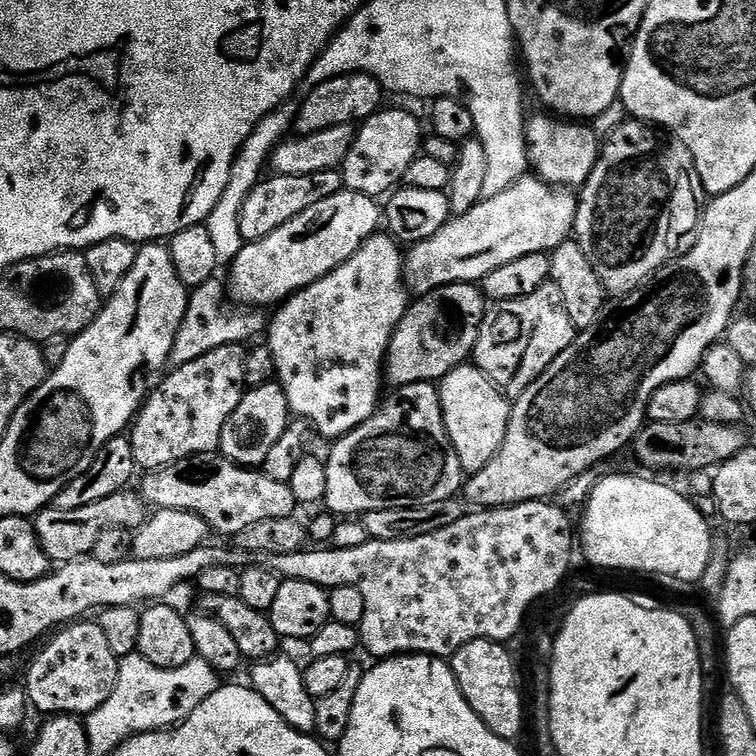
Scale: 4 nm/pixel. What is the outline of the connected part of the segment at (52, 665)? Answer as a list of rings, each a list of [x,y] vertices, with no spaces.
[[[73,622],[61,627],[43,645],[45,648],[33,658],[28,668],[27,703],[40,712],[48,712],[44,714],[49,717],[85,718],[91,715],[106,702],[118,680],[119,659],[102,635],[102,626],[99,622],[84,623],[88,622]]]

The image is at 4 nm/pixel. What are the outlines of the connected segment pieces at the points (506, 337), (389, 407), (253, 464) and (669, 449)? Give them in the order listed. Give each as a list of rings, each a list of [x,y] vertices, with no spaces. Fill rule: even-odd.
[[[551,282],[538,286],[534,294],[526,298],[501,300],[493,303],[484,313],[484,321],[478,334],[476,349],[471,359],[476,367],[498,386],[509,398],[520,396],[545,372],[576,340],[578,330],[566,314],[566,302],[562,302],[562,290]]]
[[[435,383],[411,384],[405,388],[395,389],[393,396],[383,401],[379,409],[362,426],[358,426],[350,434],[340,437],[331,445],[332,453],[326,456],[328,469],[326,470],[326,494],[323,503],[328,504],[327,511],[340,518],[360,518],[365,512],[377,512],[378,510],[394,510],[395,508],[413,508],[414,506],[430,506],[430,502],[442,502],[453,499],[461,491],[466,480],[466,473],[458,462],[458,454],[450,442],[450,434],[446,434],[446,422],[440,415],[440,389]]]
[[[273,382],[257,388],[248,388],[242,402],[238,402],[234,414],[230,414],[226,426],[222,426],[219,455],[243,467],[259,469],[266,462],[266,454],[270,454],[274,442],[282,438],[289,422],[290,413],[286,394],[281,390],[279,383]]]
[[[701,418],[691,420],[690,422],[682,422],[681,424],[653,424],[651,422],[645,423],[641,428],[640,433],[636,435],[636,439],[630,445],[630,452],[636,455],[636,460],[644,468],[649,468],[649,473],[660,474],[656,472],[682,472],[682,474],[689,474],[694,471],[712,470],[717,466],[725,464],[730,458],[734,458],[734,454],[738,454],[744,448],[749,447],[750,440],[744,437],[743,427],[733,425],[719,425],[718,422],[710,422]]]

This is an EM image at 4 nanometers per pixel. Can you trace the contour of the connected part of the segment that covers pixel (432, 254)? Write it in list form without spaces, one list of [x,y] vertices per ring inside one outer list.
[[[526,174],[502,190],[502,194],[494,194],[494,198],[489,200],[483,199],[466,214],[449,219],[448,224],[442,226],[442,230],[438,230],[438,234],[429,240],[411,245],[404,257],[404,283],[409,293],[423,294],[447,284],[483,282],[490,270],[498,270],[498,266],[506,266],[506,262],[514,262],[514,258],[526,258],[526,254],[550,254],[573,235],[577,203],[575,191],[547,184],[535,174]]]

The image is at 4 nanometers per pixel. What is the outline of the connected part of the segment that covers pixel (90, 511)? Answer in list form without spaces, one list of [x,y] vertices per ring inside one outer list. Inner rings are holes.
[[[125,490],[110,494],[110,498],[102,498],[98,502],[90,502],[90,506],[82,506],[78,510],[58,510],[55,506],[48,506],[45,512],[34,516],[36,537],[49,561],[63,566],[71,564],[91,553],[94,542],[102,530],[111,528],[127,528],[135,530],[145,522],[146,501],[139,491]]]

